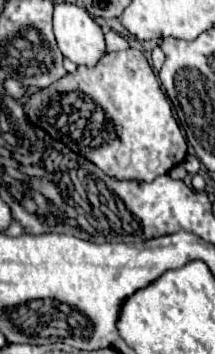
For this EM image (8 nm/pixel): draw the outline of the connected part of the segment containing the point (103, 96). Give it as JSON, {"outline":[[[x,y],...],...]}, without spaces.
{"outline":[[[125,49],[105,53],[95,67],[81,65],[75,73],[67,73],[39,93],[31,93],[23,103],[27,125],[43,129],[51,139],[61,141],[73,153],[95,163],[103,173],[119,181],[149,183],[159,175],[169,173],[177,163],[187,157],[187,143],[173,117],[171,101],[165,97],[157,83],[147,57],[139,49]]]}

